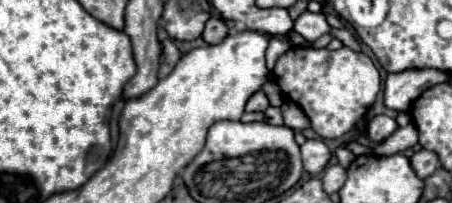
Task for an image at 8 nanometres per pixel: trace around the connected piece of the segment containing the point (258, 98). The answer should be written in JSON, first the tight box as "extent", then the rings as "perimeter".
{"extent":[245,90,269,112],"perimeter":[[[263,90],[255,92],[255,94],[249,98],[247,106],[245,106],[247,112],[265,112],[267,108],[269,108],[269,100],[267,100],[267,96],[263,94]]]}

